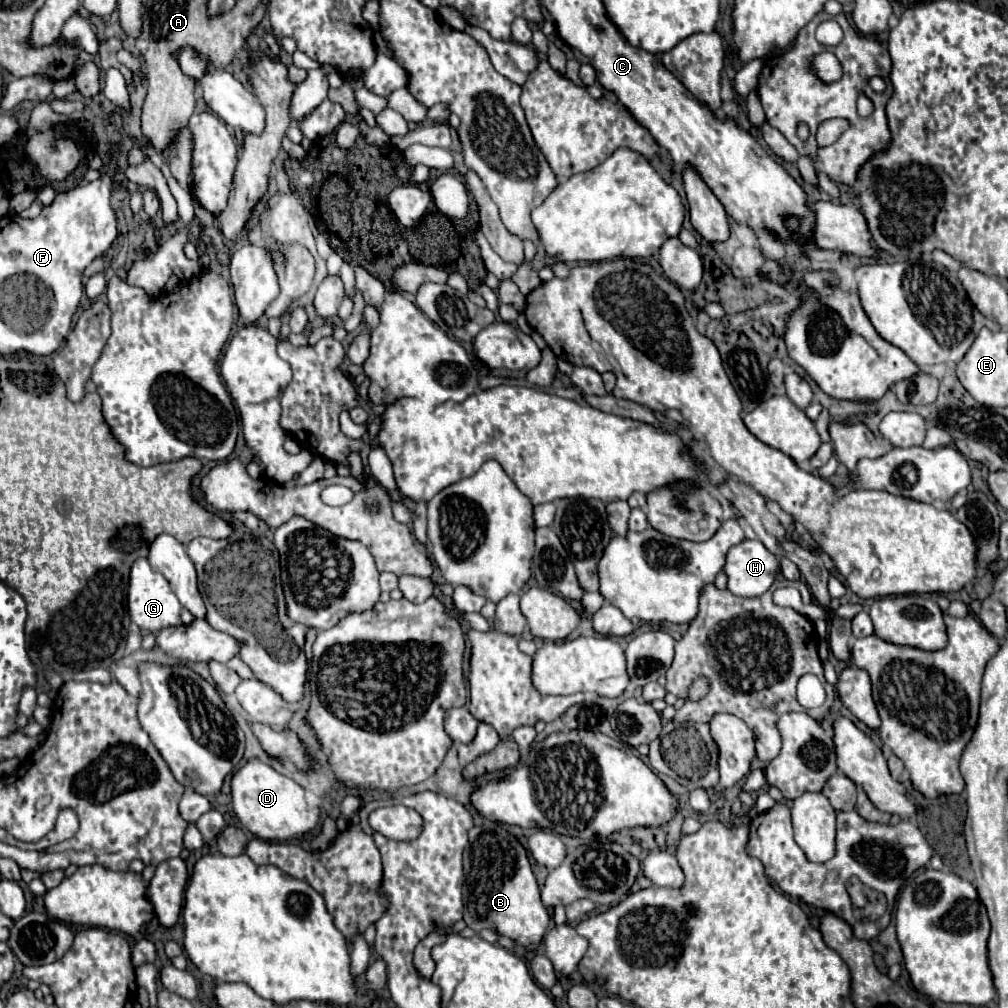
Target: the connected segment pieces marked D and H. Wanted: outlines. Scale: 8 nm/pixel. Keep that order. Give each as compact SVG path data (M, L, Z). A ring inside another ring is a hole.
M251 759L241 767L231 781L233 811L241 825L247 827L255 837L267 841L291 841L301 839L319 825L319 807L311 807L305 801L305 791L293 779L277 773L269 765Z
M745 539L731 547L723 571L729 577L727 589L739 597L763 595L781 571L781 561L761 541Z

